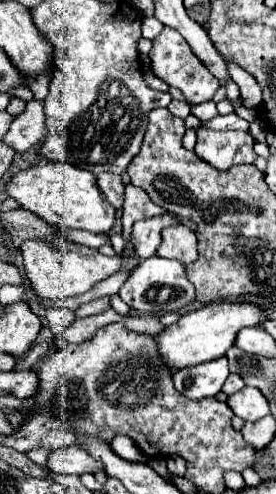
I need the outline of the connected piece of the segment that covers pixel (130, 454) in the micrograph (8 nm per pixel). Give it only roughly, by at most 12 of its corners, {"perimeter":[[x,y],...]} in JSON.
{"perimeter":[[129,436],[111,440],[117,456],[131,462],[145,462],[147,456]]}

